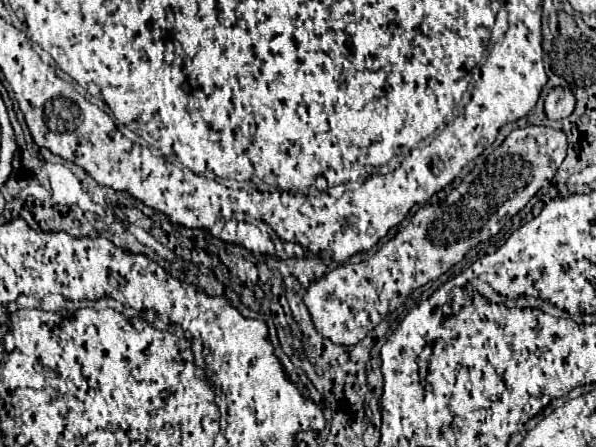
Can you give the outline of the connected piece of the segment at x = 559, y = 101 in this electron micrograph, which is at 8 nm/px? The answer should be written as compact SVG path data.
M553 88L545 98L545 114L549 120L563 120L573 114L575 98L567 88Z

